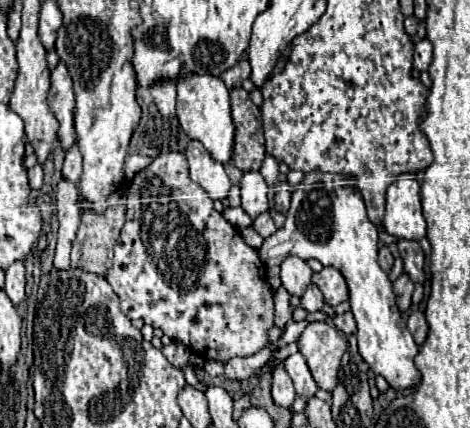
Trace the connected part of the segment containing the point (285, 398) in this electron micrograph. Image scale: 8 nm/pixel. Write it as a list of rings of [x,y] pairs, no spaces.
[[[282,363],[272,371],[272,377],[274,377],[274,383],[272,383],[272,399],[274,399],[274,403],[278,403],[278,407],[286,407],[290,411],[296,395],[294,395],[294,385],[292,385],[290,377],[286,375]]]

